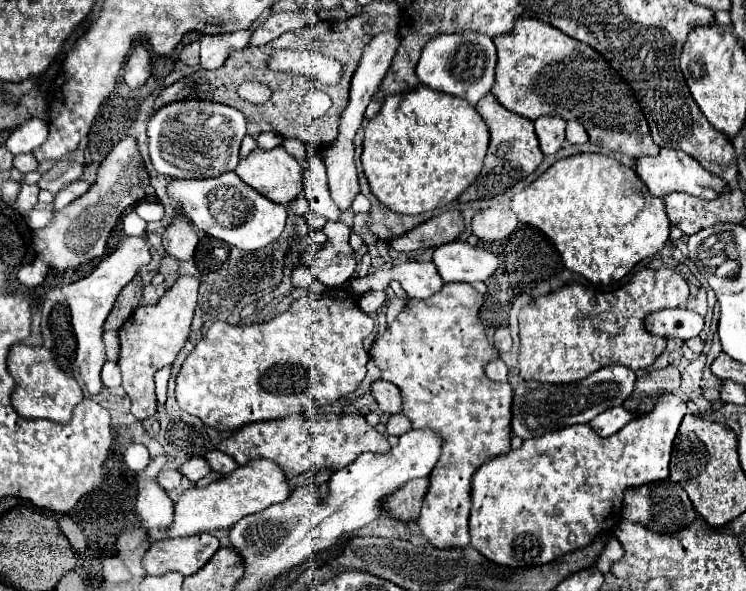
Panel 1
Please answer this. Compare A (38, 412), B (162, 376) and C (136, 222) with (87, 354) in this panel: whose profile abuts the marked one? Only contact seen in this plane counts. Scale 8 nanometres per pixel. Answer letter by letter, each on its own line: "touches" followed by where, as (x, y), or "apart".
A: touches (81, 384)
B: apart
C: touches (134, 236)

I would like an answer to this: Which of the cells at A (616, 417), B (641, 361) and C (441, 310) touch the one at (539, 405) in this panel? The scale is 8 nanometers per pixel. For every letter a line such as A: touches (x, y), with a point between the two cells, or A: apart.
A: touches (603, 412)
B: touches (585, 377)
C: touches (511, 412)

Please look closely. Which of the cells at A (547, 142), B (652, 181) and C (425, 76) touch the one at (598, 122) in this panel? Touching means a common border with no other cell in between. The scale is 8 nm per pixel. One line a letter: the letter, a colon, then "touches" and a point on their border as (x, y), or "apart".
A: touches (551, 115)
B: touches (650, 155)
C: touches (496, 63)

